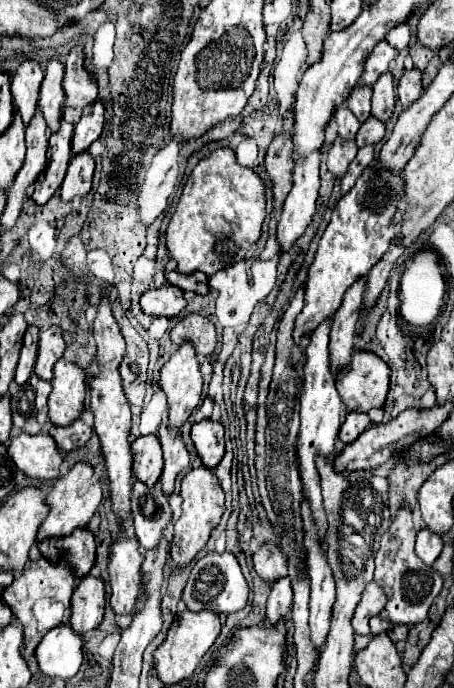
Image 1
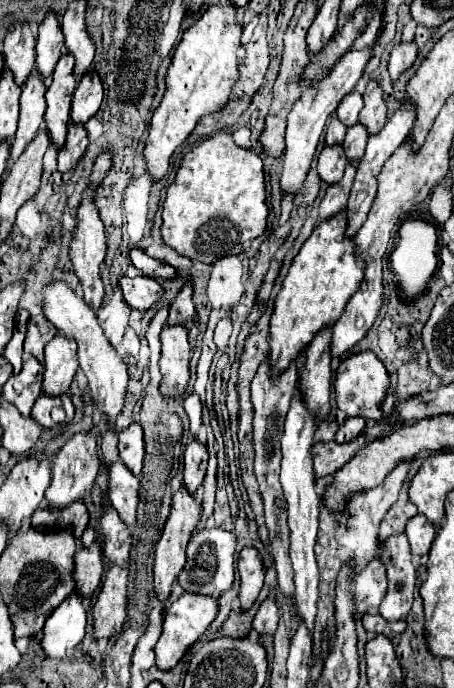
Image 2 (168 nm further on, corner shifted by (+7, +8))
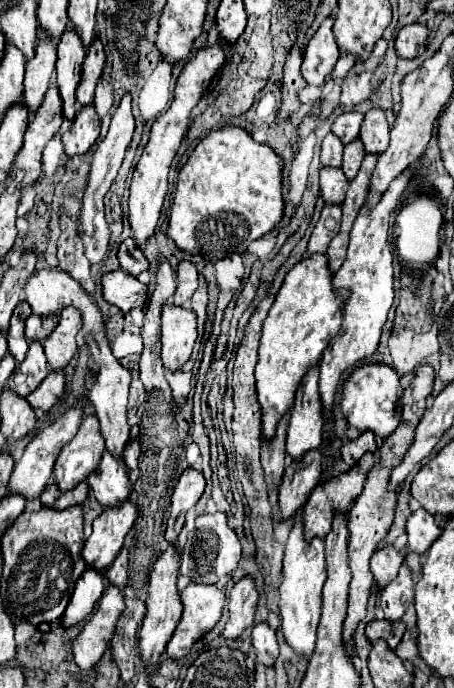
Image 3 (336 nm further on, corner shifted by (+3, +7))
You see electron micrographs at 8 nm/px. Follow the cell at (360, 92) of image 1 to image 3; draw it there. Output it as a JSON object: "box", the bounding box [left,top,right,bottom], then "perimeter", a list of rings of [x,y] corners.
{"box":[333,111,363,143],"perimeter":[[[347,111],[343,115],[339,115],[333,121],[333,133],[343,141],[343,143],[351,143],[357,135],[359,135],[359,125],[363,121],[363,113],[357,111]]]}

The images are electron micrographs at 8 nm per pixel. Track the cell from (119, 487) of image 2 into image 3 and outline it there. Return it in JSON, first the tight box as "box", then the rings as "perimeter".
{"box":[89,453,129,507],"perimeter":[[[103,453],[99,469],[89,475],[89,487],[95,493],[97,501],[105,507],[119,507],[129,499],[129,473],[121,467],[119,459],[111,453]]]}

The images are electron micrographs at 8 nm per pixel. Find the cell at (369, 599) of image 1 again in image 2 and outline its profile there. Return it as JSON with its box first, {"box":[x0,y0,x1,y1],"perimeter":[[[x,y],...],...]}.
{"box":[355,558,387,612],"perimeter":[[[373,558],[363,570],[355,574],[355,612],[375,610],[387,592],[387,574],[379,558]]]}

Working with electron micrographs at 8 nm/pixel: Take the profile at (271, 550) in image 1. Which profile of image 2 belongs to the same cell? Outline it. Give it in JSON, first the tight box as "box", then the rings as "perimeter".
{"box":[237,548,265,612],"perimeter":[[[245,548],[239,554],[237,570],[239,570],[239,576],[241,576],[239,602],[241,602],[241,610],[245,612],[257,600],[261,586],[263,586],[263,578],[265,578],[265,566],[263,566],[255,548]]]}

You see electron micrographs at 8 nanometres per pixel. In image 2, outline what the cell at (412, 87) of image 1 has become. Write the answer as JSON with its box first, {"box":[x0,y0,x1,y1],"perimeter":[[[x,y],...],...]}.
{"box":[389,42,417,82],"perimeter":[[[399,42],[393,46],[391,56],[389,56],[389,74],[391,74],[393,82],[397,82],[401,72],[405,72],[415,62],[415,58],[417,58],[415,42]]]}

